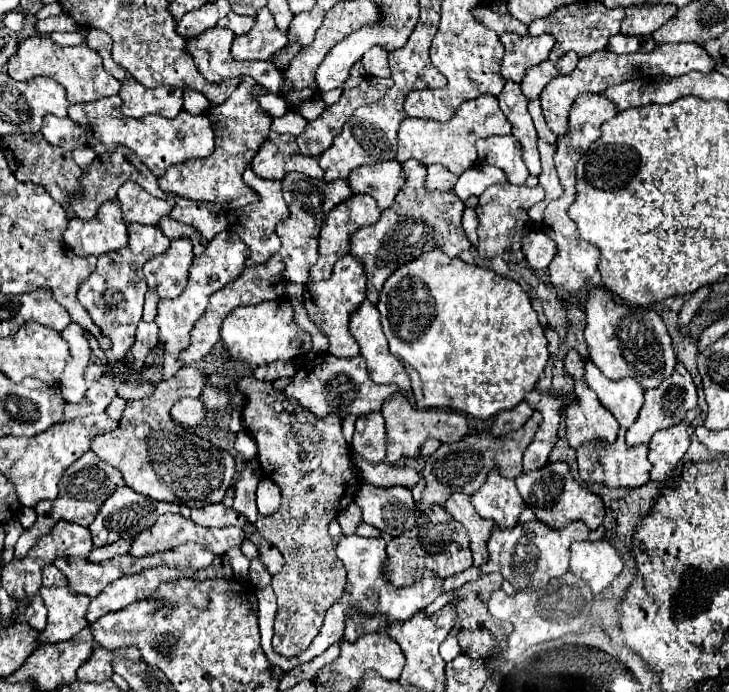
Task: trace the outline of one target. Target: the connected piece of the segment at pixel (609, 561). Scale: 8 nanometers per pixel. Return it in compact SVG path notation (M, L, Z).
M574 542L572 544L570 572L592 588L594 594L600 594L622 574L622 560L616 550L606 542Z

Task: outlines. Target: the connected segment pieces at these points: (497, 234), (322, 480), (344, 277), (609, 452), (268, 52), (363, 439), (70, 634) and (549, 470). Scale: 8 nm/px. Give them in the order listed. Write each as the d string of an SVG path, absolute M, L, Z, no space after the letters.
M504 184L504 186L490 186L478 202L478 218L480 218L480 226L478 226L478 252L482 258L492 260L496 256L504 258L506 262L520 262L524 260L524 254L520 250L522 246L522 238L528 236L528 232L532 230L532 220L528 218L528 208L534 206L536 202L540 202L544 198L544 190L540 186L536 188L526 188L526 186L512 186L512 184Z
M246 376L244 380L240 380L240 382L238 382L238 388L248 396L248 404L246 404L244 410L242 410L242 418L244 418L244 428L248 430L248 434L250 434L250 436L256 440L256 444L258 444L258 462L260 462L260 468L264 470L264 476L270 478L270 480L274 480L274 482L280 486L280 490L282 490L282 506L280 506L280 510L274 512L272 516L258 518L258 520L256 520L256 528L258 528L258 532L260 532L268 542L276 544L276 548L282 552L282 556L284 556L284 560L286 560L284 570L280 570L278 574L272 576L272 588L274 588L274 592L276 592L276 596L278 596L278 614L276 614L276 622L274 622L274 650L276 650L280 656L294 658L294 656L298 656L300 652L304 652L304 650L312 644L312 640L316 638L316 634L318 634L320 626L322 626L322 620L324 620L326 610L328 610L334 602L338 602L338 600L342 598L342 594L344 594L346 570L344 570L344 564L340 562L340 558L338 558L336 552L334 552L332 538L328 536L328 524L330 524L344 508L348 508L348 506L354 502L354 496L356 496L356 492L358 492L358 488L360 488L362 482L360 482L360 478L358 478L358 472L356 472L356 466L354 466L354 456L350 454L350 446L346 444L346 440L344 440L344 436L342 436L342 426L340 426L342 420L340 420L340 418L322 418L322 420L318 420L316 416L308 414L308 410L304 410L304 408L302 408L300 404L296 404L294 400L284 398L284 392L280 392L280 390L274 392L274 388L272 388L270 382L258 382L258 380L254 380L252 376Z
M346 254L344 258L340 258L334 266L334 272L328 280L324 282L316 282L316 284L306 284L306 292L304 292L304 304L308 308L310 320L328 336L330 340L330 348L328 352L338 356L338 358L354 358L358 356L358 344L352 338L348 324L352 314L358 310L358 306L366 300L366 278L364 278L364 270L360 266L360 262L356 262L356 258L352 258L350 254Z
M620 430L616 442L612 446L580 446L580 450L576 450L578 454L578 472L580 472L580 478L586 482L586 484L602 484L606 488L640 488L644 484L650 482L650 462L648 462L648 446L632 446L632 448L626 448L624 444L624 430Z
M264 8L256 16L254 28L244 36L234 38L232 58L234 60L268 60L274 52L282 50L286 44L288 44L288 36L276 28L270 10Z
M380 412L366 414L356 420L356 434L352 442L354 454L368 462L386 460L386 440L384 440L384 418Z
M54 566L42 570L40 596L48 610L48 624L40 632L40 644L58 644L74 638L82 628L88 626L86 612L90 598L76 596L68 590L68 582Z
M548 462L540 470L520 474L516 478L516 486L518 486L518 492L524 498L526 506L536 514L536 518L554 530L564 528L574 520L582 520L586 526L596 530L604 520L602 500L596 494L580 488L578 482L570 476L568 464L564 464L564 462Z

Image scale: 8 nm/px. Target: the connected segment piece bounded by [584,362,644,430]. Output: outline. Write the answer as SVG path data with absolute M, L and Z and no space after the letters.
M586 362L584 366L584 378L590 390L598 394L600 404L612 412L612 416L618 420L618 424L628 430L640 412L640 406L644 404L644 390L640 384L632 382L632 378L624 378L620 382L612 382L596 370L592 362Z

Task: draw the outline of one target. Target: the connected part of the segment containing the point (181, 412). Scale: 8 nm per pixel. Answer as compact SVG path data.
M180 398L172 406L172 420L182 426L200 426L204 420L202 412L202 400L198 398Z

